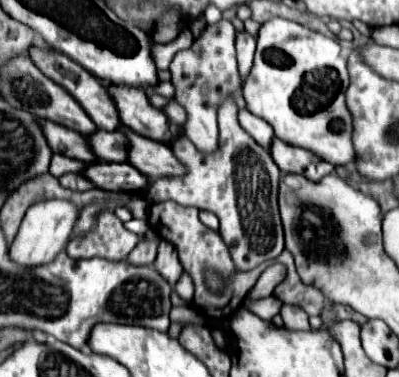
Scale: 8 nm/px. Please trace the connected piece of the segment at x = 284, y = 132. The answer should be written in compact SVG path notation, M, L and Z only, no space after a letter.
M269 19L263 23L257 37L257 53L255 65L249 79L243 85L243 97L247 101L247 109L267 121L275 135L289 145L305 147L317 153L321 159L333 165L347 165L355 161L353 149L353 115L345 103L345 91L349 87L349 71L347 59L341 55L341 45L337 39L325 37L317 31L311 31L289 19Z

